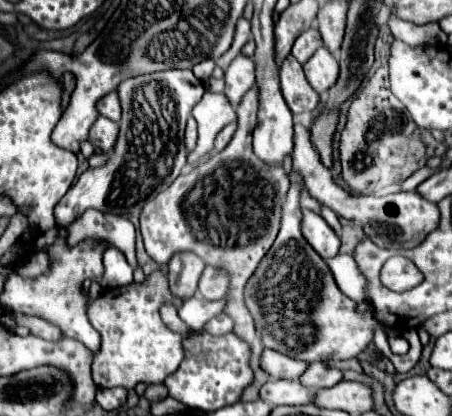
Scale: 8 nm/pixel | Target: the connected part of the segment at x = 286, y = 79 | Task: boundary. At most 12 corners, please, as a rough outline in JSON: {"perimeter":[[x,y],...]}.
{"perimeter":[[292,53],[280,65],[280,87],[292,113],[316,109],[318,93]]}

